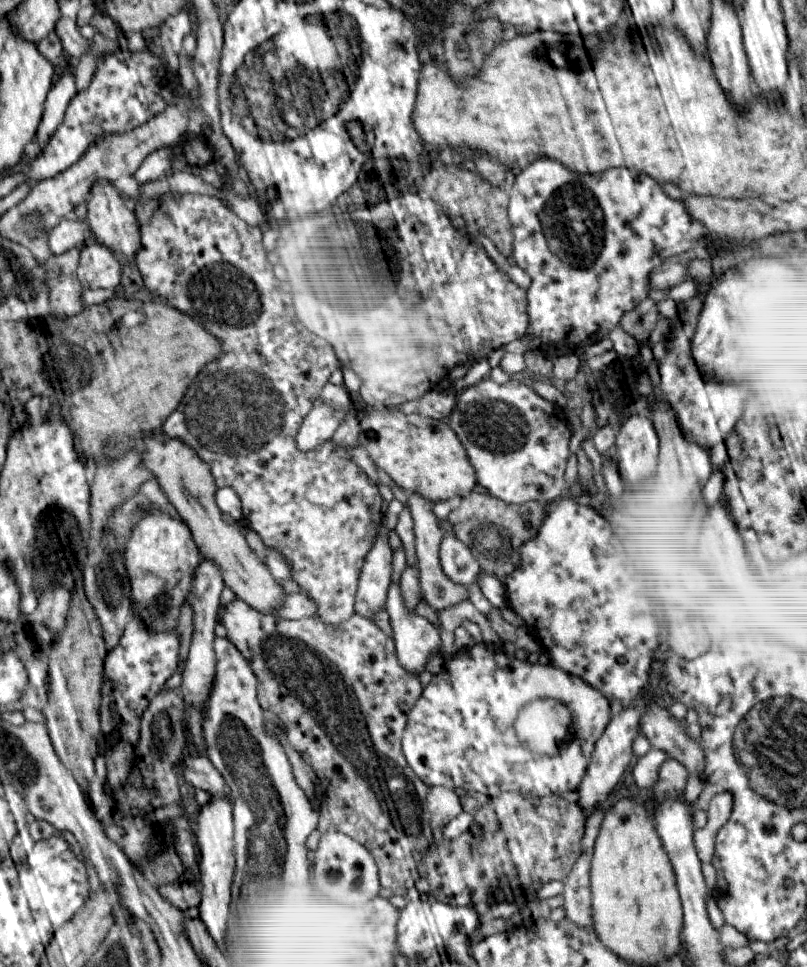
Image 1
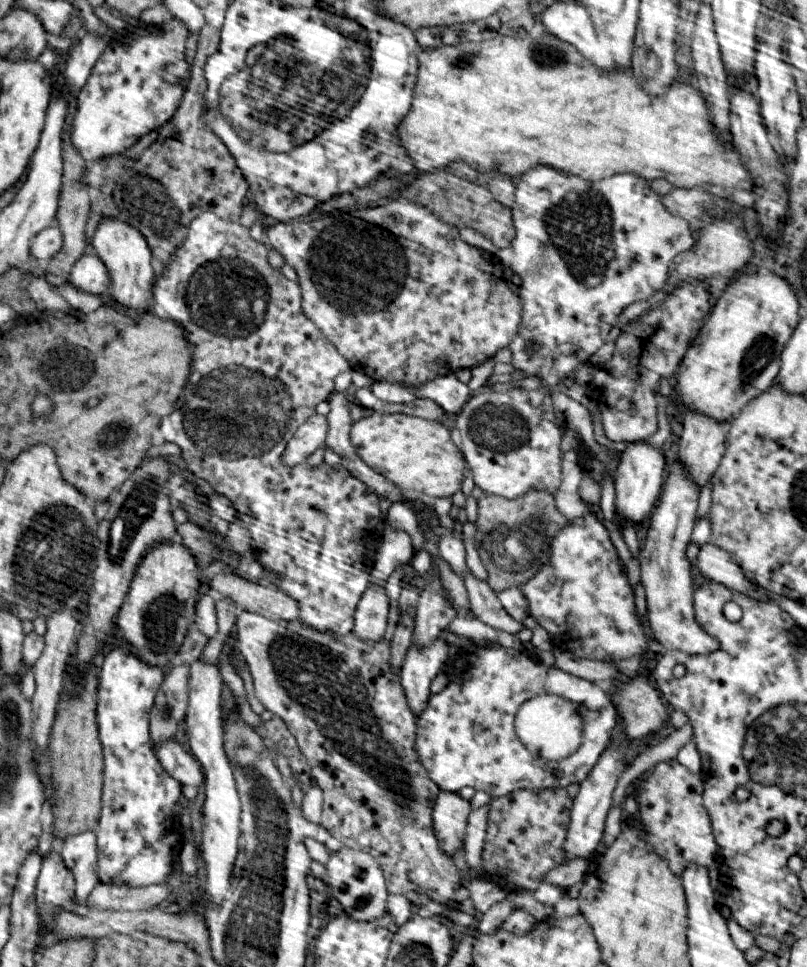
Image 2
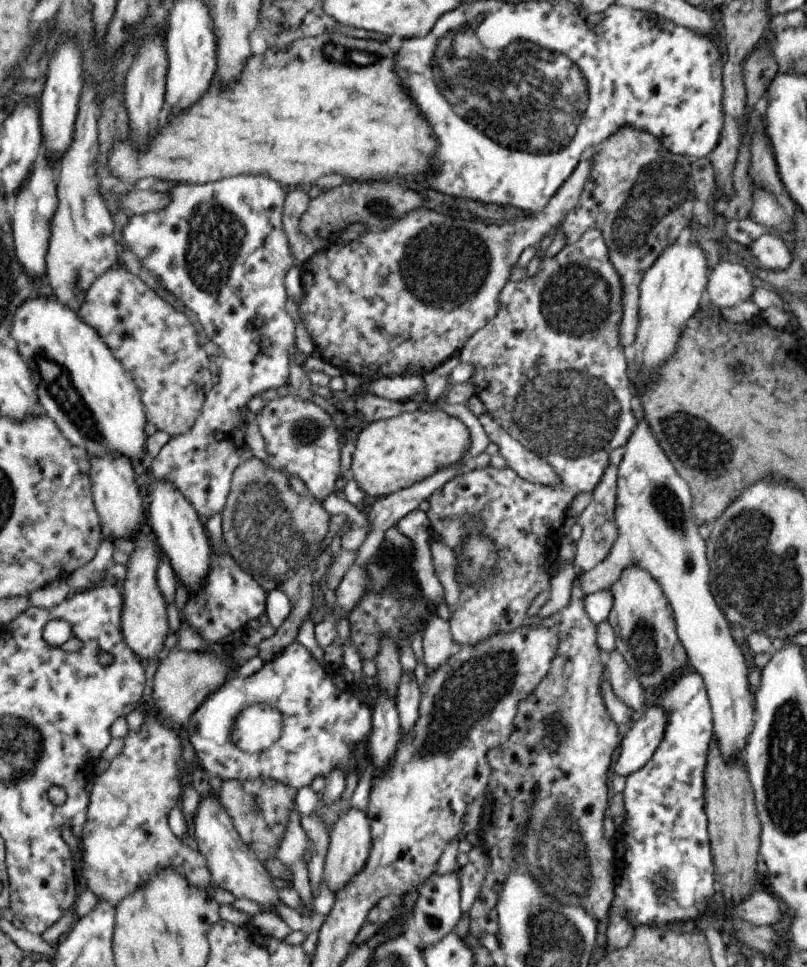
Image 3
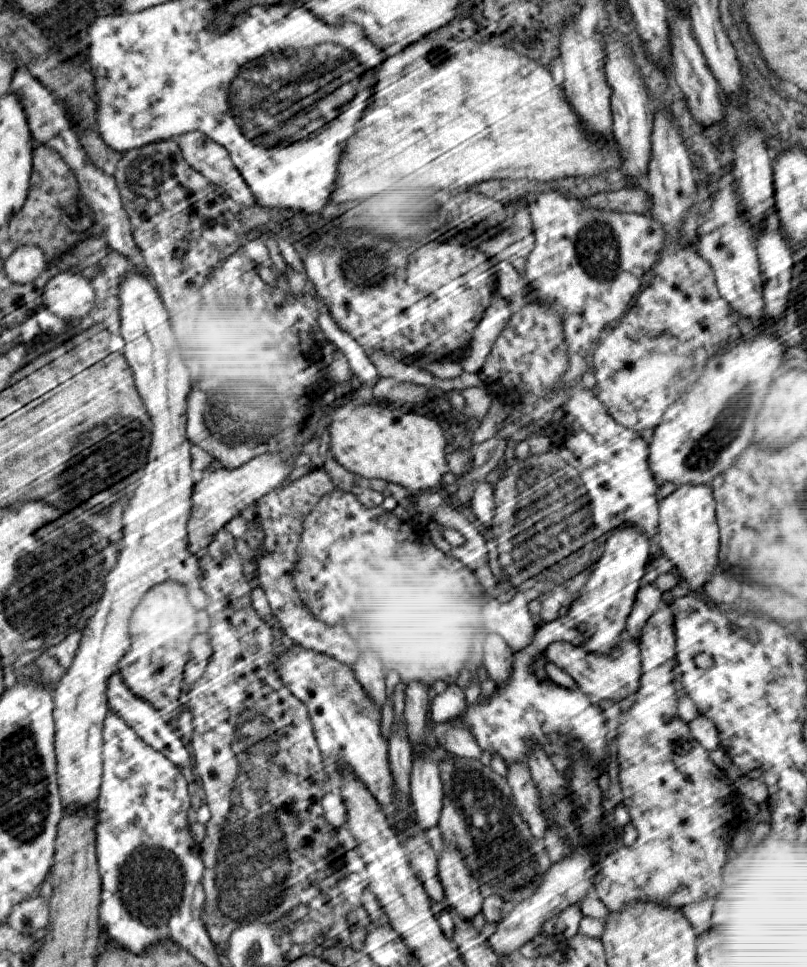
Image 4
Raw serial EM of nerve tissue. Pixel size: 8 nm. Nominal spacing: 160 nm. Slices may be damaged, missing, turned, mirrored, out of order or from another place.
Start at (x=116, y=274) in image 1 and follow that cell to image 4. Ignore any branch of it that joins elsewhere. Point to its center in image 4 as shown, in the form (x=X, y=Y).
(x=70, y=297)

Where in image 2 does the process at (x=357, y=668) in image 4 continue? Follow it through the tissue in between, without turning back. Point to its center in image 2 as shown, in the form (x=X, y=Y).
(x=371, y=617)

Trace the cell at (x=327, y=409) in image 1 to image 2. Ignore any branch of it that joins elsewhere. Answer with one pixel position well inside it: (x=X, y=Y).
(x=312, y=435)

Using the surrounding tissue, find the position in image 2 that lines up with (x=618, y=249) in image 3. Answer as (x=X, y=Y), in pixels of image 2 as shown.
(x=188, y=249)

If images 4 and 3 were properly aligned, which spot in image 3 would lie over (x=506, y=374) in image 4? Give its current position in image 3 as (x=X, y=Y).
(x=300, y=374)

